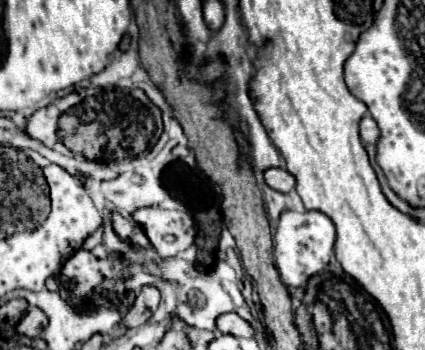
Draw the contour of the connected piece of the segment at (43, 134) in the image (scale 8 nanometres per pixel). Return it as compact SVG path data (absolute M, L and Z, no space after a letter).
M72 92L72 94L68 94L68 96L60 98L60 100L56 100L56 102L52 102L52 104L44 106L44 108L38 108L34 114L28 116L28 122L26 122L26 126L24 126L24 132L26 132L30 138L42 142L46 148L58 150L58 152L62 152L62 154L70 154L70 150L62 144L62 138L56 134L56 130L58 130L56 122L58 122L58 118L60 118L72 104L78 104L80 100L82 100L80 94Z

